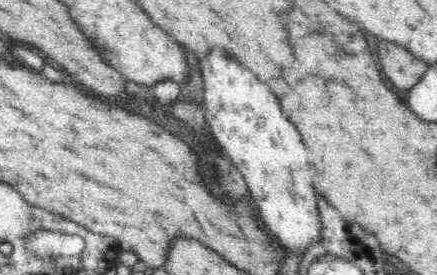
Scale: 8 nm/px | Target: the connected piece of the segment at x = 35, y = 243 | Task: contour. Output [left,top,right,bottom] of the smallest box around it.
[25,229,85,257]

